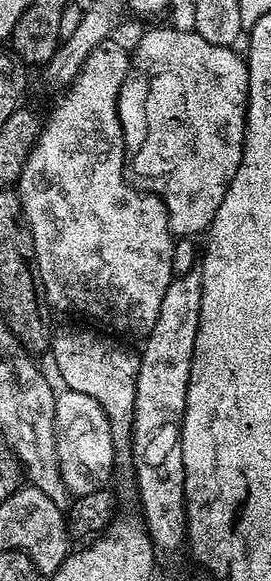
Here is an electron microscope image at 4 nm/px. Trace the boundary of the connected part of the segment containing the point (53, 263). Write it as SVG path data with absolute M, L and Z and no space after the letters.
M105 43L92 52L86 59L86 63L82 63L82 71L78 71L78 75L72 80L72 84L63 90L62 96L64 98L61 99L60 106L49 117L46 117L40 130L38 143L34 143L34 147L22 167L18 192L21 205L24 208L24 217L28 221L34 239L36 271L40 274L42 293L47 304L51 308L53 305L60 313L77 313L78 316L85 317L88 320L85 322L96 327L103 327L121 338L139 337L139 339L145 339L148 338L158 321L162 299L165 298L166 289L174 278L172 256L174 255L176 241L172 229L168 225L167 209L160 199L151 195L151 193L139 192L131 184L126 183L123 128L120 126L117 107L119 89L122 87L123 80L126 79L130 53L128 49L124 50L122 46L112 44Z

